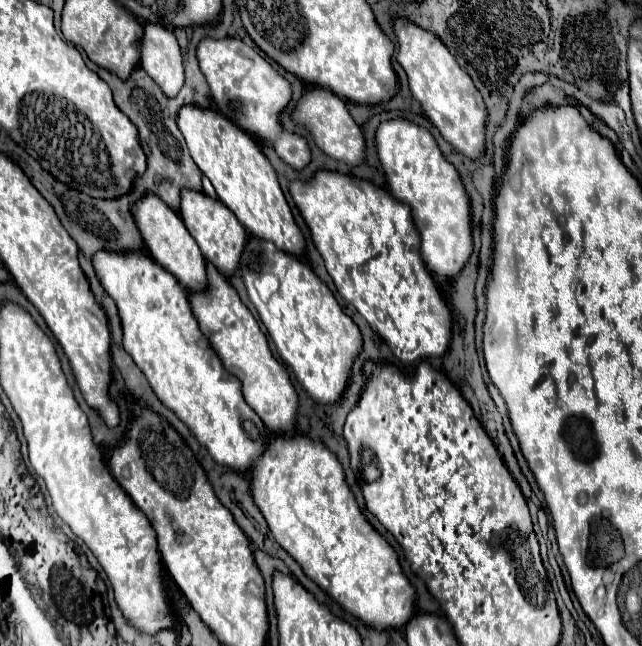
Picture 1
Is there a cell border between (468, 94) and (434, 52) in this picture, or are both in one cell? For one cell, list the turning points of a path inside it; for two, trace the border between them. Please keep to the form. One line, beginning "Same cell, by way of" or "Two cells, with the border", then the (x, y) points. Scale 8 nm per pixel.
Same cell, by way of (447, 77)

